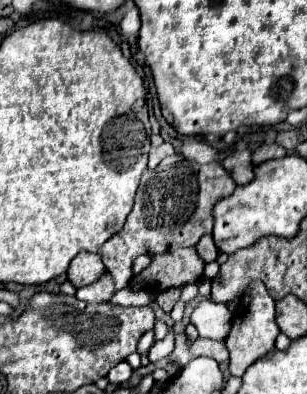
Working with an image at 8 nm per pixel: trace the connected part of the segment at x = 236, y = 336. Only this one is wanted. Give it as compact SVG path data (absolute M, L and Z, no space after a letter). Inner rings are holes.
M253 284L249 290L249 296L241 300L239 312L235 310L233 314L233 328L227 336L227 350L231 354L229 358L229 372L231 376L243 376L245 370L255 364L259 358L267 356L275 348L275 338L279 336L279 326L275 322L275 300L269 296L267 288L263 284Z

